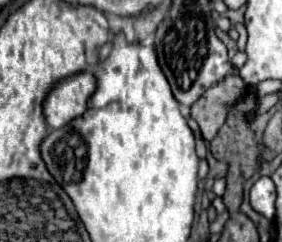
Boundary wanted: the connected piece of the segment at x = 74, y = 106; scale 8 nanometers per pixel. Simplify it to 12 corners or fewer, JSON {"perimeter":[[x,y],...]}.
{"perimeter":[[78,72],[56,82],[42,102],[48,128],[78,118],[96,78]]}

